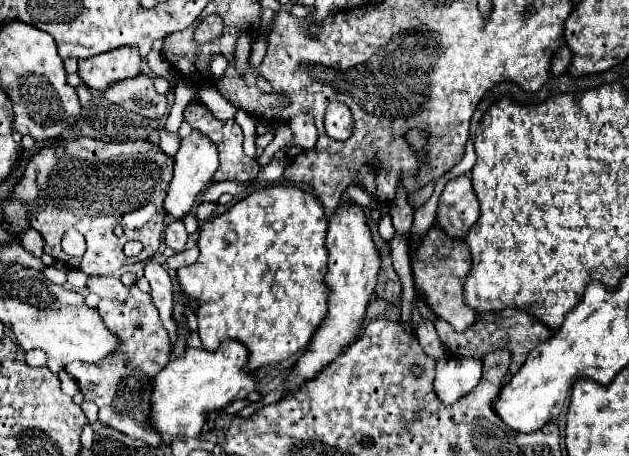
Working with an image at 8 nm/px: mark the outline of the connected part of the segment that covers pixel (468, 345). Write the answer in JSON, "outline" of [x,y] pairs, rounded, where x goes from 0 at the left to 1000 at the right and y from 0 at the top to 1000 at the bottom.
{"outline":[[[803,678],[793,691],[771,691],[771,695],[762,695],[762,704],[755,704],[746,721],[727,730],[714,708],[707,704],[692,704],[692,721],[695,721],[695,735],[701,743],[701,752],[707,757],[714,783],[755,783],[755,787],[768,787],[774,774],[781,770],[790,770],[790,765],[806,765],[812,770],[812,809],[809,818],[819,822],[828,800],[835,796],[841,770],[847,761],[854,761],[857,752],[870,748],[876,739],[876,721],[870,721],[860,704],[847,700],[844,691],[838,691],[835,682],[825,682],[825,678]]]}

